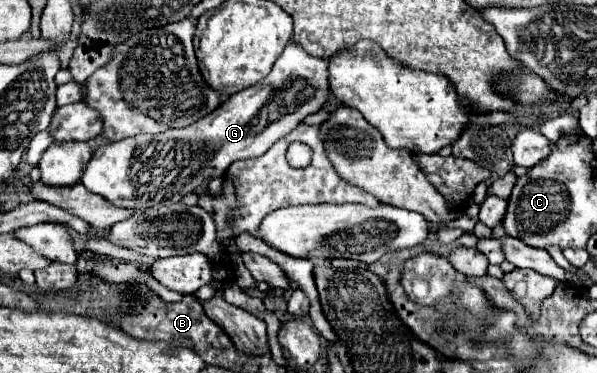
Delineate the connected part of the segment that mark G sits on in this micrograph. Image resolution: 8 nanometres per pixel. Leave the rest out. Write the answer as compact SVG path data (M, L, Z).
M291 40L267 78L233 94L207 118L187 128L171 130L171 150L155 148L149 136L109 142L95 150L81 182L89 192L133 210L149 210L167 200L181 202L185 194L195 192L205 180L223 176L235 160L265 154L271 144L289 134L307 114L317 112L327 96L327 60L307 54Z

